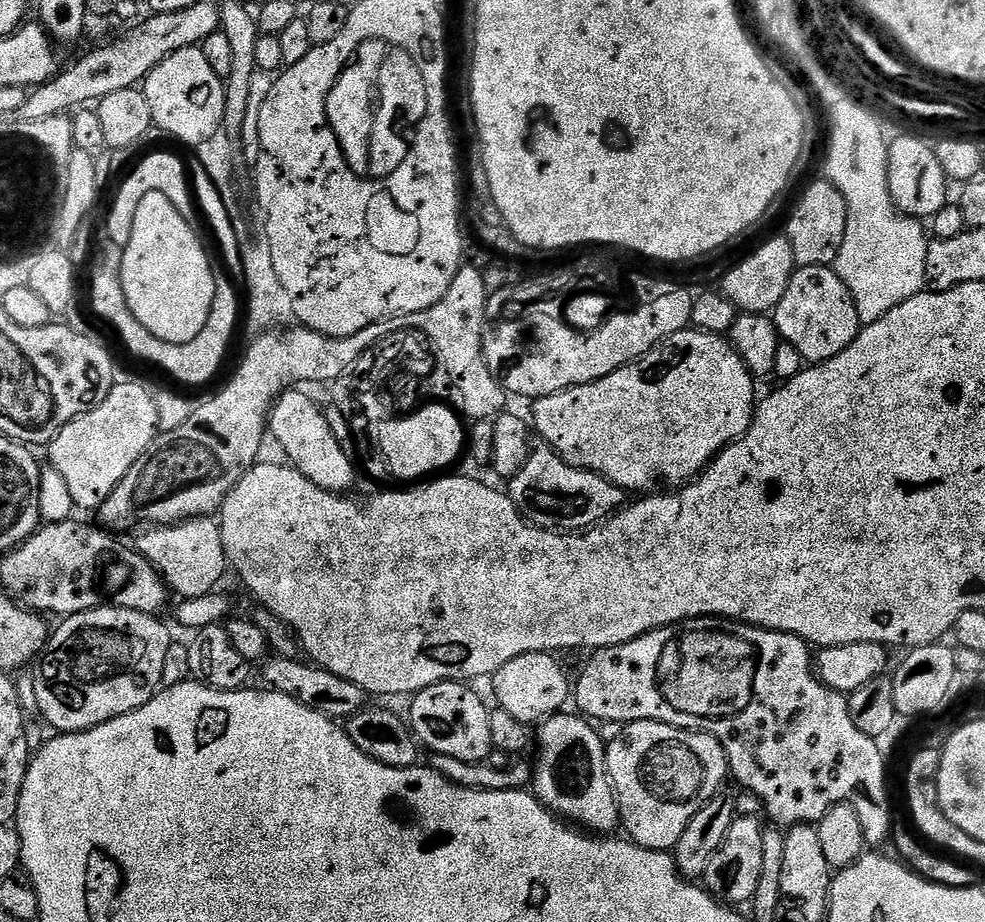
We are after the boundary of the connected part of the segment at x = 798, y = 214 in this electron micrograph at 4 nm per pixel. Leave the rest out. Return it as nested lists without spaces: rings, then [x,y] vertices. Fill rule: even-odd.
[[[819,178],[805,190],[788,220],[786,238],[792,247],[792,253],[799,267],[835,265],[838,250],[842,250],[842,242],[846,238],[846,198],[831,180]]]

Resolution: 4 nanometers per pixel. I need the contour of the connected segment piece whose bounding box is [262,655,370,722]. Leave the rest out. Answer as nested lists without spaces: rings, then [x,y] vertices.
[[[273,655],[265,659],[262,664],[264,668],[264,680],[269,689],[278,694],[286,694],[286,698],[294,698],[294,702],[302,702],[302,706],[310,706],[310,710],[318,710],[326,718],[337,722],[347,722],[354,714],[358,714],[362,709],[369,707],[370,697],[362,690],[362,686],[354,686],[354,682],[346,682],[346,678],[338,678],[338,674],[330,674],[330,670],[319,668],[316,664],[305,662],[303,659],[291,660]]]

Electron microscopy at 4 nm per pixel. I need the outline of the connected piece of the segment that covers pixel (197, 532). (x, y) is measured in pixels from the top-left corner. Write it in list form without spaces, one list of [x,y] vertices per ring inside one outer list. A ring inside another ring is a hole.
[[[212,516],[183,520],[181,524],[152,526],[139,533],[138,551],[156,567],[169,589],[185,600],[200,598],[217,591],[221,586],[224,568],[229,567],[228,555],[222,546],[219,523]]]

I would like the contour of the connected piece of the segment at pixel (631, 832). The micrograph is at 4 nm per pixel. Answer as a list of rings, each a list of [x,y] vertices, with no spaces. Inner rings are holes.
[[[649,720],[629,724],[621,732],[624,733],[606,748],[608,779],[620,806],[620,824],[628,831],[625,833],[632,843],[646,850],[672,852],[678,838],[682,838],[682,830],[690,826],[690,818],[694,818],[694,814],[698,814],[698,810],[702,810],[702,806],[725,787],[724,779],[729,779],[724,747],[705,732],[688,732],[684,728]]]

